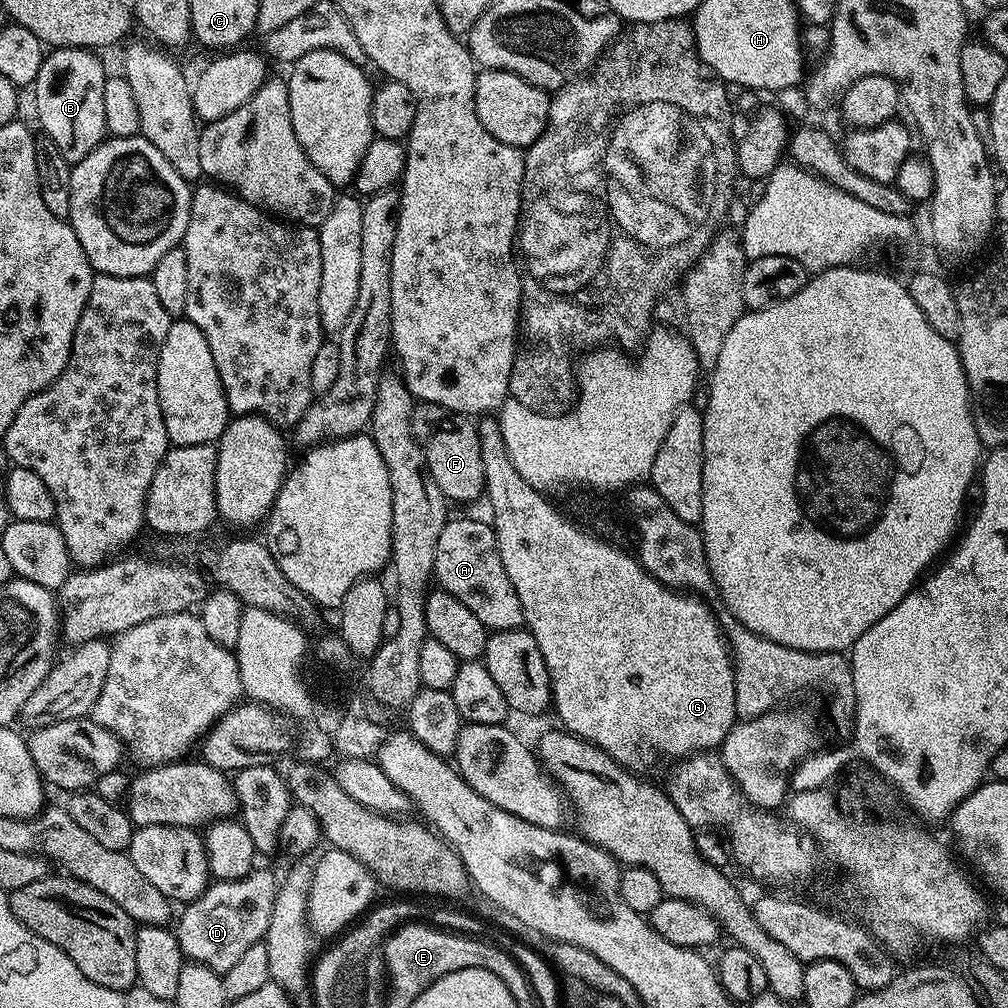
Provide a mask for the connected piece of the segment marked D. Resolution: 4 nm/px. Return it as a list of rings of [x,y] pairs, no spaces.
[[[254,870],[237,880],[218,880],[209,883],[208,889],[196,900],[183,905],[184,913],[174,924],[180,949],[189,961],[210,966],[210,970],[224,973],[238,962],[239,956],[250,946],[261,943],[270,926],[274,898],[278,887],[277,877],[268,872]]]

